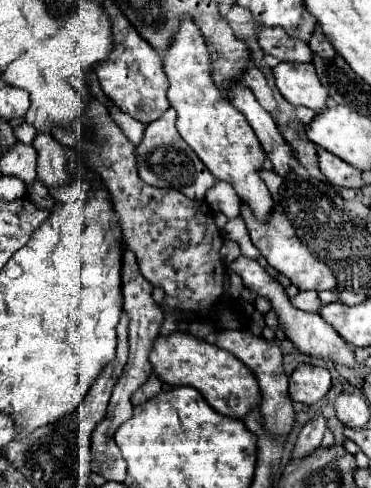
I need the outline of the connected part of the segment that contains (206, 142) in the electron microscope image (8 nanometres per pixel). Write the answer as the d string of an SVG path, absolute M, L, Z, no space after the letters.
M182 17L174 41L164 51L162 61L170 81L168 99L178 113L176 127L180 137L194 149L194 153L218 181L226 181L234 187L240 201L252 209L258 221L266 221L266 215L270 215L270 209L274 209L270 191L266 189L266 183L260 179L266 153L244 115L236 111L230 99L224 97L224 93L214 85L212 59L206 47L206 39L202 37L202 31L190 17Z

